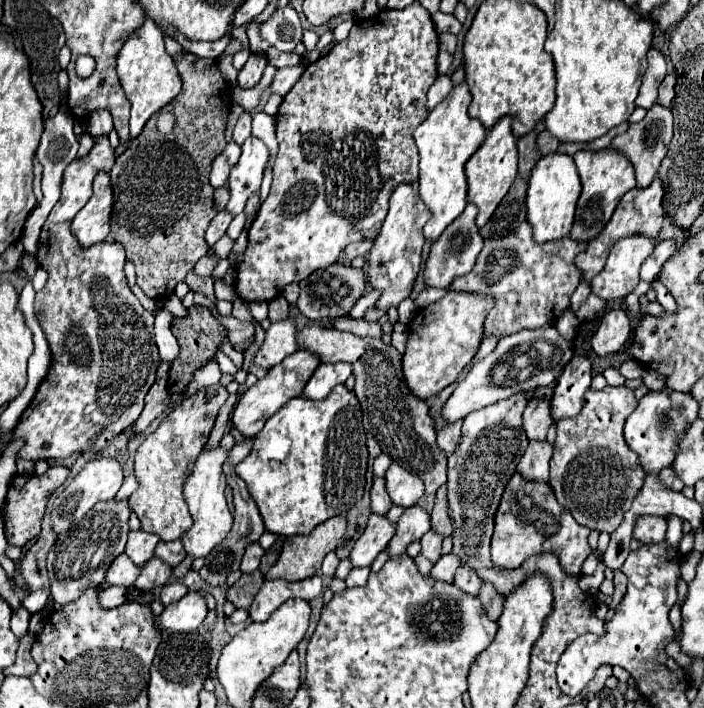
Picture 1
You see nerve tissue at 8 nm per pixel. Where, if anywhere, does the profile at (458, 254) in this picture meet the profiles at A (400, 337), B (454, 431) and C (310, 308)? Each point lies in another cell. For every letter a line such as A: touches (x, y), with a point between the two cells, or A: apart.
A: apart
B: apart
C: apart

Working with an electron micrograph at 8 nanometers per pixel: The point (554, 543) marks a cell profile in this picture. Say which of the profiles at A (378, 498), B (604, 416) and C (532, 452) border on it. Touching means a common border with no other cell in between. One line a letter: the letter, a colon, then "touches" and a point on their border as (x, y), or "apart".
A: apart
B: touches (566, 509)
C: touches (530, 480)

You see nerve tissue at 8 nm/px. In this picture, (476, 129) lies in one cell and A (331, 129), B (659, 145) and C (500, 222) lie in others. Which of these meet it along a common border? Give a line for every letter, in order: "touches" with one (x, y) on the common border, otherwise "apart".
A: touches (416, 145)
B: apart
C: apart

